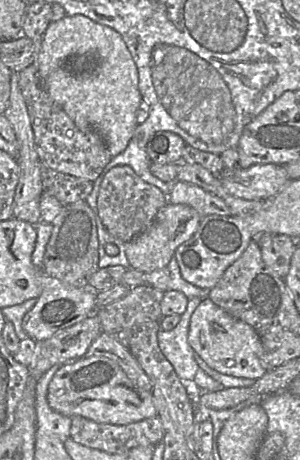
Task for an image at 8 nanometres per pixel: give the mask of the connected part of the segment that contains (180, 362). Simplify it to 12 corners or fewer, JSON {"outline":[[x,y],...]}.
{"outline":[[190,298],[180,322],[159,330],[158,345],[178,377],[193,382],[199,369],[188,343],[190,319],[201,303]]}

